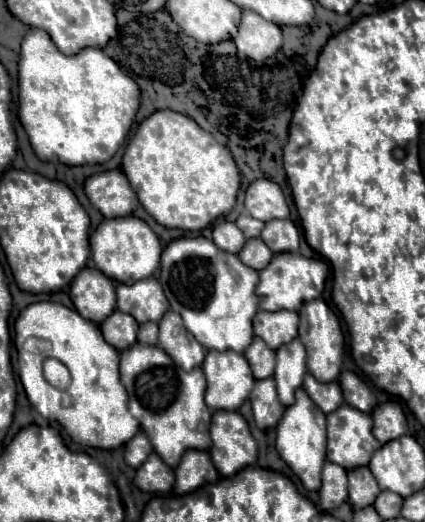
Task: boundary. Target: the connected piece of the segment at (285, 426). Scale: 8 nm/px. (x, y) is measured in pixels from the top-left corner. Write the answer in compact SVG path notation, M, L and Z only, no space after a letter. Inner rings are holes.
M304 389L296 391L296 401L284 411L284 417L280 419L276 427L276 449L282 457L282 461L294 471L294 475L302 481L304 489L318 491L322 487L320 473L322 465L326 461L326 415L314 407L314 401L306 395Z

